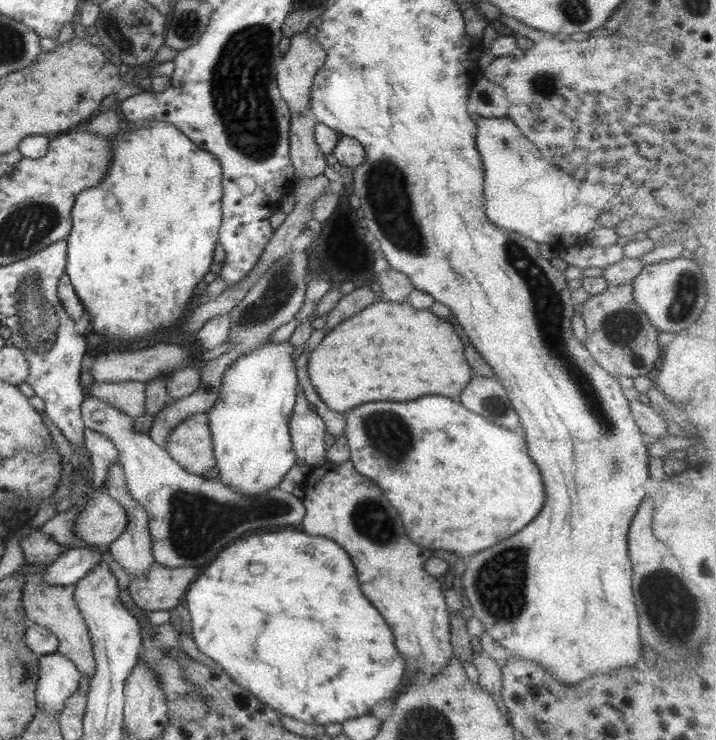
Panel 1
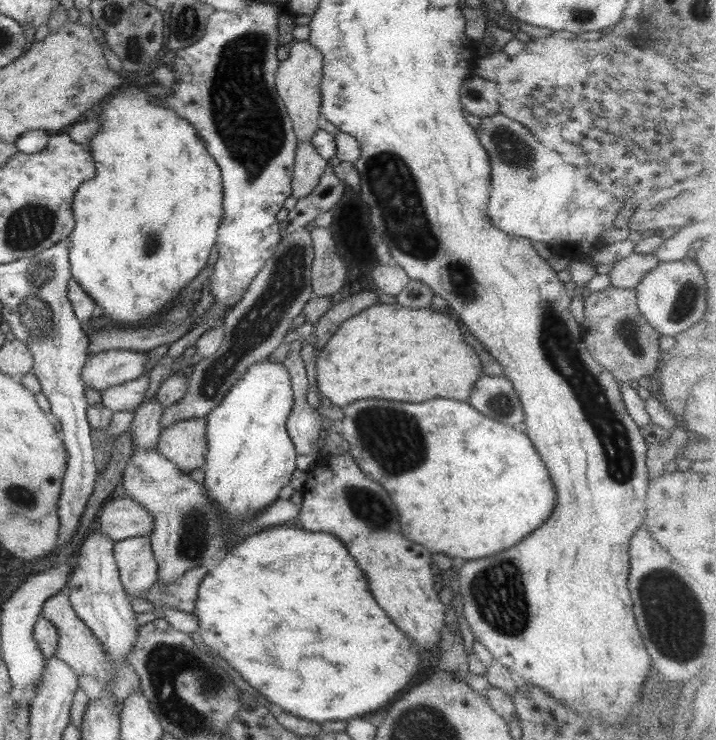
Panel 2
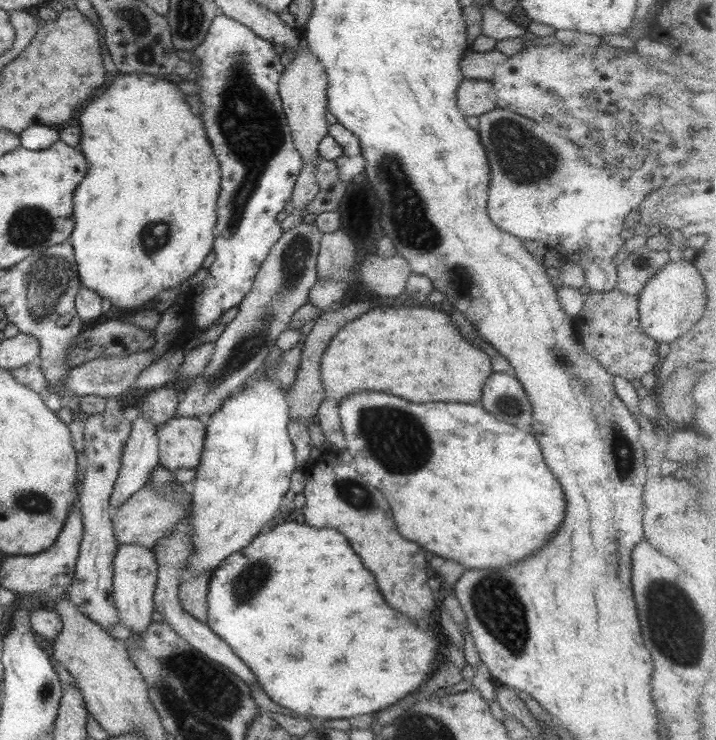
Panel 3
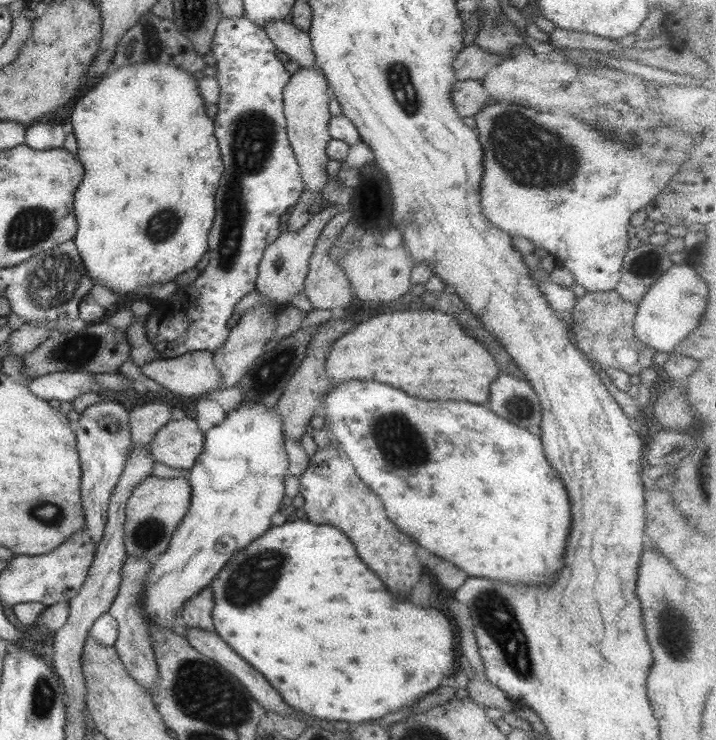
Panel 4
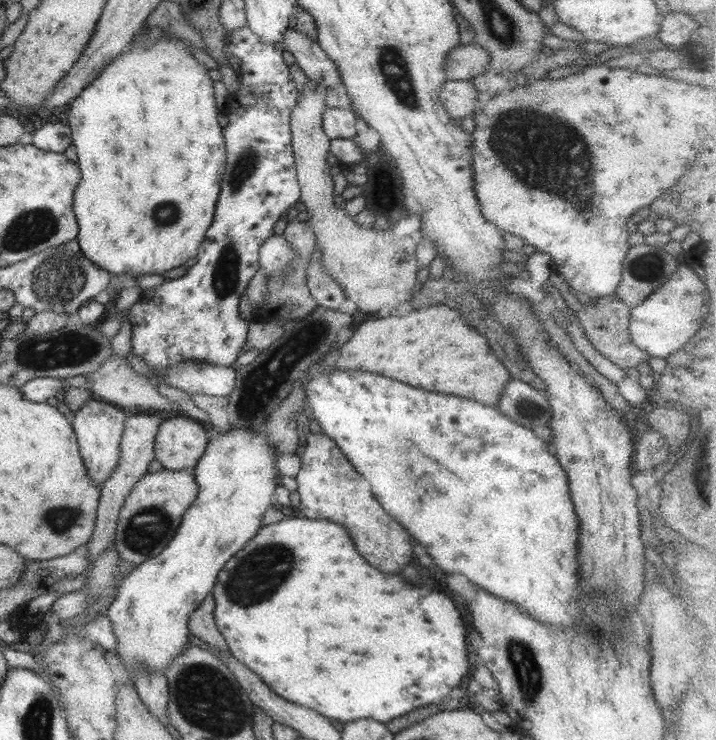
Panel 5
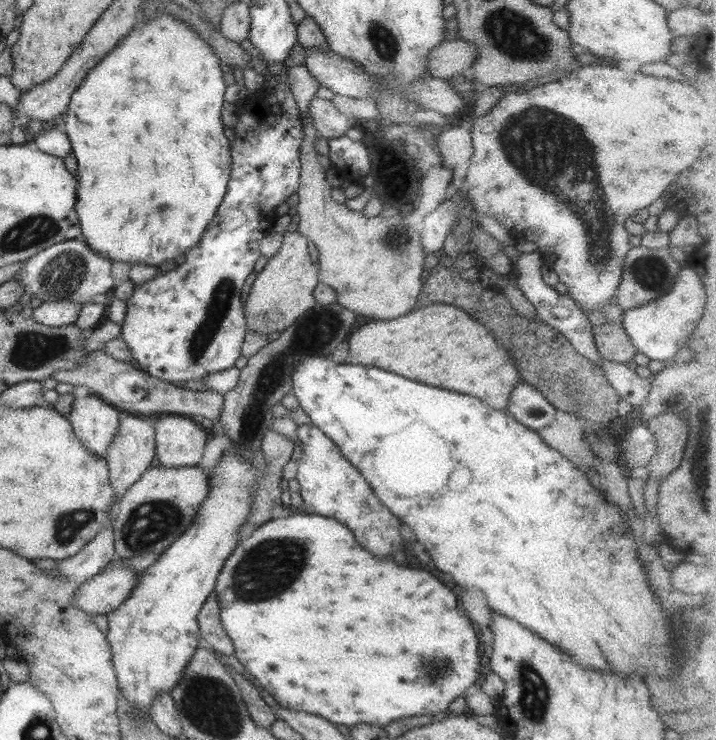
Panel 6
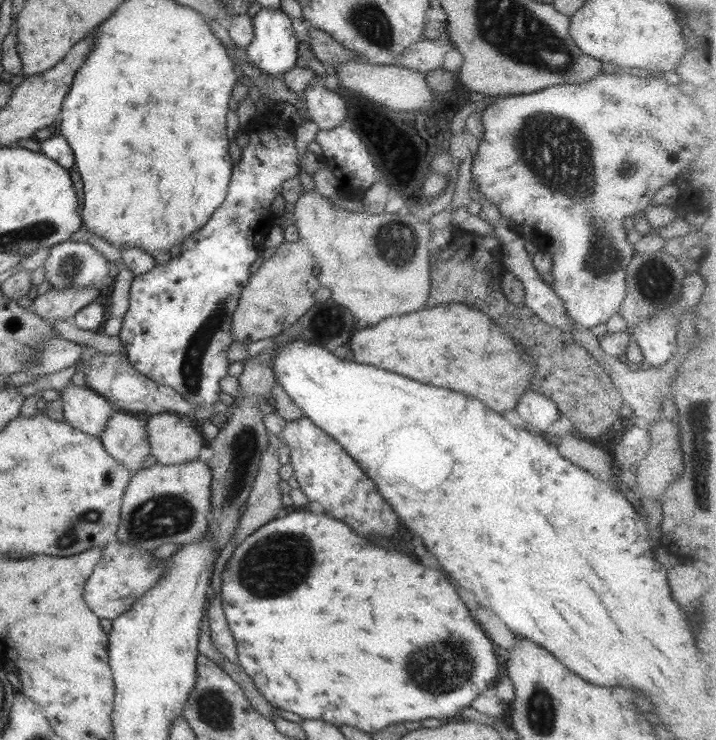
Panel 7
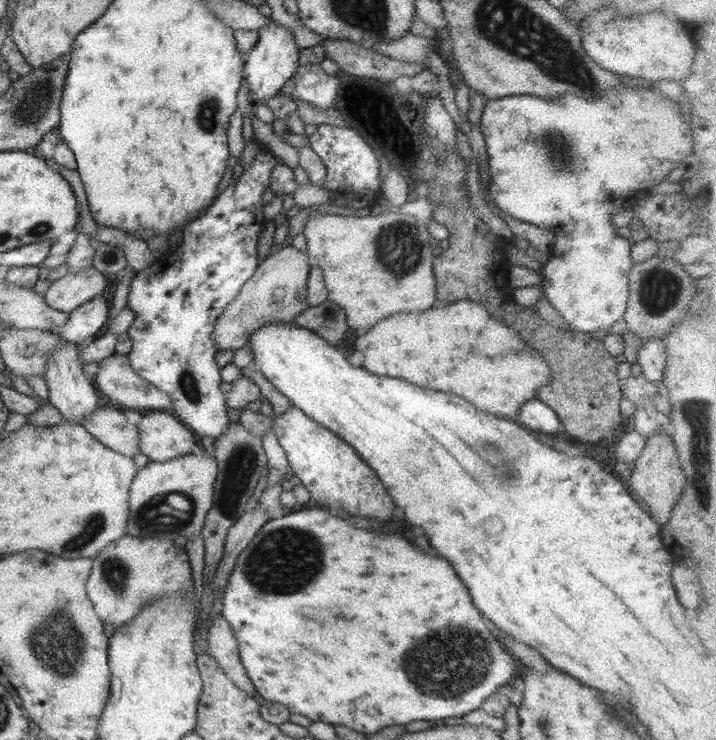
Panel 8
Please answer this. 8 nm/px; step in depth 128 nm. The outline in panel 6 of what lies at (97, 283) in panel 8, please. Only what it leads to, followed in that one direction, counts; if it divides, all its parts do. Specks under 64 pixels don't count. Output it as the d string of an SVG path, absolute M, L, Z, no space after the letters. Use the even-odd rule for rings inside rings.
M68 300L42 302L41 305L33 310L31 317L34 317L36 322L45 327L68 326L75 324L82 307L82 303Z

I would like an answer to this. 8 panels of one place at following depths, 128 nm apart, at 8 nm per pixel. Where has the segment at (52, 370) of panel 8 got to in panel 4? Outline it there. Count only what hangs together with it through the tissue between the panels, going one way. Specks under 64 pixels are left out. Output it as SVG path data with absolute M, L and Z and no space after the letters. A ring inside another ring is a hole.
M116 402L94 404L81 414L75 431L81 462L81 499L86 517L85 528L90 533L96 550L106 529L110 497L120 481L130 456L132 430L130 430L129 411L130 406L122 406Z

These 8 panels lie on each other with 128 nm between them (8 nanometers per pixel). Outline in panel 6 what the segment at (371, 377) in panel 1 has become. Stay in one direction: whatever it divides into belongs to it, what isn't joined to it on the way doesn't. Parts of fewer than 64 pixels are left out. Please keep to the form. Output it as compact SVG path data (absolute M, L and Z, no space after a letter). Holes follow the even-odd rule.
M434 304L396 320L367 323L351 333L348 341L348 364L376 366L422 384L470 394L498 411L506 411L514 386L522 382L508 350L498 346L480 322L448 304ZM426 312L432 322L426 322Z

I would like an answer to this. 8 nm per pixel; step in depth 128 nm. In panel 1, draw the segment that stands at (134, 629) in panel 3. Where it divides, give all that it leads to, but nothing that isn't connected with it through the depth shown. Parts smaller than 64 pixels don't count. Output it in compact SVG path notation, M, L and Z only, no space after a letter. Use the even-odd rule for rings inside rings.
M118 460L112 462L112 466L108 468L105 485L107 487L107 493L113 499L120 502L120 505L126 510L126 515L128 515L128 526L126 526L126 530L109 546L112 558L114 558L114 562L118 562L118 564L124 568L124 572L126 572L130 578L142 576L142 572L146 572L148 566L155 562L151 549L151 534L149 531L147 512L138 500L134 500L130 491L128 491L128 486L125 486L125 472L122 468L122 464L120 464Z

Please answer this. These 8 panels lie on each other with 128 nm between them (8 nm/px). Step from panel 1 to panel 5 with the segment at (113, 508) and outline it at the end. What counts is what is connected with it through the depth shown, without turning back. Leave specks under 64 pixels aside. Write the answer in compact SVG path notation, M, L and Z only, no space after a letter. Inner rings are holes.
M163 469L147 473L130 491L120 509L114 546L122 560L137 566L158 556L175 537L187 508L198 496L198 484L192 471Z

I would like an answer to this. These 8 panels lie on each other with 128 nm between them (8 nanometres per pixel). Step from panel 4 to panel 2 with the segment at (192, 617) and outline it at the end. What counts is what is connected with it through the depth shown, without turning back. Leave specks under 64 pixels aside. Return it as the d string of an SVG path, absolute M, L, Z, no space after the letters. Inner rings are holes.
M203 565L187 570L184 576L174 580L170 586L162 586L159 581L154 582L152 588L144 592L143 599L148 599L155 608L174 607L183 613L194 614L194 606L198 600L198 586L202 578L208 574Z

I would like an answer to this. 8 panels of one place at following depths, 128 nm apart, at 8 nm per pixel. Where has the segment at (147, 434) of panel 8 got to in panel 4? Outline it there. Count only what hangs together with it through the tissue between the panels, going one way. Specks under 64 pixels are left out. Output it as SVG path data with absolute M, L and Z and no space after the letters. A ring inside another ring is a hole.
M195 420L170 421L151 440L152 456L156 462L176 470L189 471L202 452L205 435Z

